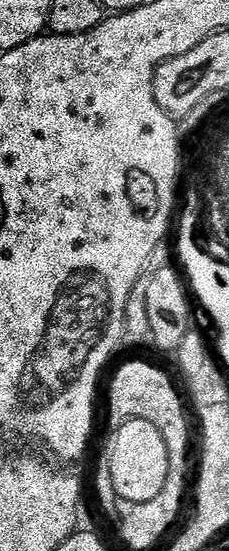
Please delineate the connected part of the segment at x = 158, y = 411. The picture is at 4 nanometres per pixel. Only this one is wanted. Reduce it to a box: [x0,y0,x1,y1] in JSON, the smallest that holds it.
[109,359,189,527]

